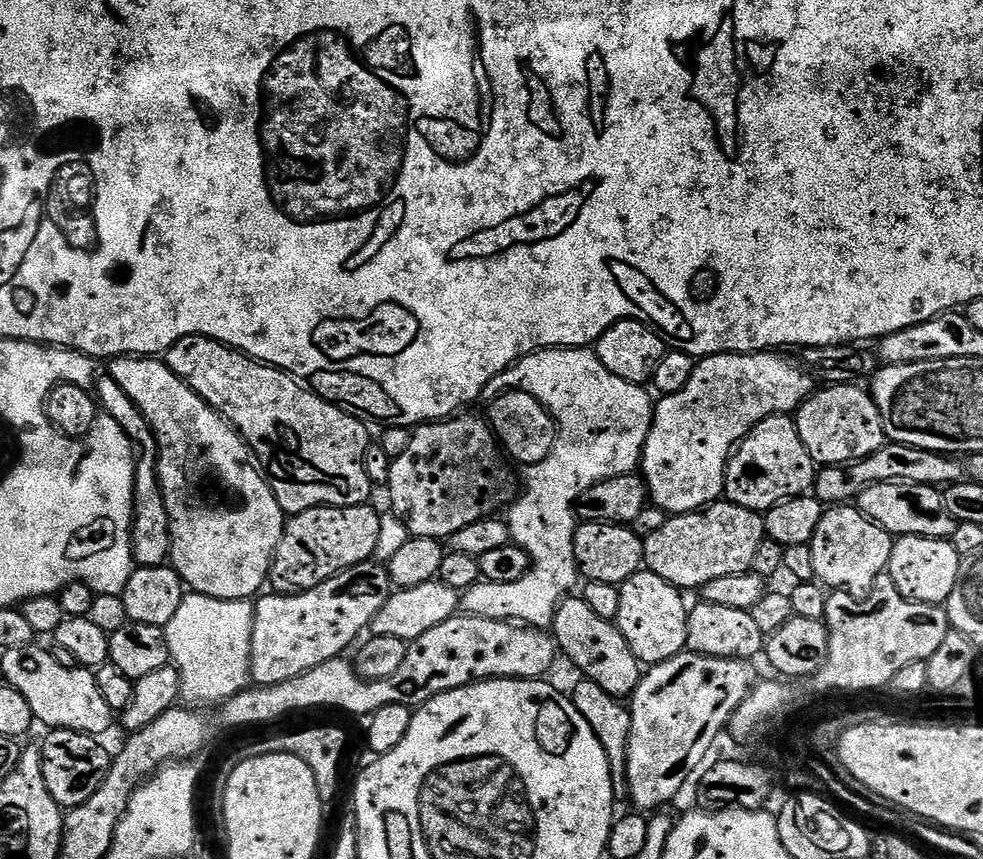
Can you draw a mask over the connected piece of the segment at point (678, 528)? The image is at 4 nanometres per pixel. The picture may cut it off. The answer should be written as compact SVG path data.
M717 502L701 508L698 512L682 512L669 515L666 526L656 533L643 537L644 562L643 567L649 572L658 574L658 578L666 578L676 588L703 589L706 582L714 582L714 578L727 578L730 574L742 574L752 571L754 553L766 538L764 517L759 512L752 512L731 502Z

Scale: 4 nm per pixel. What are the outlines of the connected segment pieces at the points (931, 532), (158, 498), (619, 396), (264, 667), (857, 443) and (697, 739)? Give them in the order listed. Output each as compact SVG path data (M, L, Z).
M906 480L871 484L865 492L860 493L858 507L863 516L873 520L894 538L929 536L935 540L943 540L952 537L958 523L950 510L946 510L943 491L931 484L910 484Z
M104 374L104 377L102 376L97 379L94 392L103 413L114 418L132 442L138 445L132 526L133 561L139 567L144 568L165 565L171 555L172 531L169 528L168 507L165 504L164 493L161 490L160 475L157 472L159 439L153 432L145 415L142 414L140 407L122 390L122 386L119 386L111 375Z
M591 347L544 348L541 352L532 352L498 374L498 378L492 380L491 387L496 390L520 389L533 395L556 423L556 441L552 453L541 464L527 469L528 477L523 477L522 491L506 512L511 543L521 548L531 561L528 572L518 578L518 582L475 584L462 593L462 608L469 616L519 622L544 630L551 625L557 606L575 589L572 587L578 581L574 534L578 527L580 496L586 494L590 486L606 482L606 478L630 476L640 468L640 458L652 425L654 400L648 397L647 387L626 382L626 378L618 378L618 374L610 374Z
M369 562L348 568L305 592L261 595L254 604L256 617L253 626L251 683L267 686L290 682L326 662L343 657L344 651L348 647L351 649L371 629L373 618L382 610L382 606L386 606L393 591L394 585L388 577L387 567L383 563Z
M855 384L824 386L813 391L812 395L796 409L794 419L798 434L802 438L802 446L806 446L810 458L815 460L817 465L854 464L858 460L865 460L867 456L884 447L886 443L884 419L880 417L878 406L872 401L871 391L864 389L863 392L862 389L863 387Z
M683 652L664 663L649 667L630 697L631 734L627 748L629 801L640 812L651 812L672 801L692 772L705 760L722 728L729 725L734 710L759 683L753 661L716 659L713 656Z

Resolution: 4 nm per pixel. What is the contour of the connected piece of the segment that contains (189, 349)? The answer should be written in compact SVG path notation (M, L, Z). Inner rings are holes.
M191 336L190 338L179 340L176 345L168 349L166 363L171 372L181 376L215 412L220 413L240 433L242 439L252 449L252 455L260 471L264 473L269 486L272 487L274 498L278 498L278 502L285 514L305 512L311 508L349 508L350 506L369 503L370 498L368 498L368 495L374 491L374 485L371 478L366 474L366 466L364 465L364 455L370 443L370 437L368 437L369 425L365 421L357 420L355 416L341 410L337 404L326 402L311 388L301 383L297 377L288 375L282 369L274 368L271 364L262 364L259 360L254 360L251 356L247 356L245 352L239 352L237 348L220 344L217 340L211 340L205 336Z

